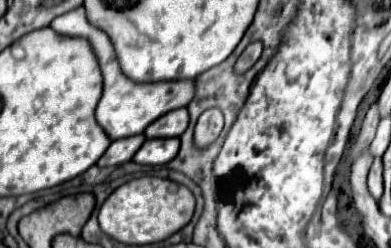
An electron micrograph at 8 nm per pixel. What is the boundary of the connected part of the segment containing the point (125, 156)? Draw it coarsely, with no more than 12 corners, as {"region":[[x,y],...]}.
{"region":[[145,136],[111,142],[97,166],[131,162]]}

